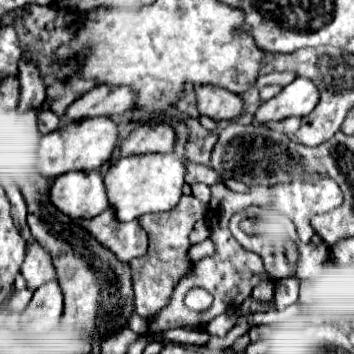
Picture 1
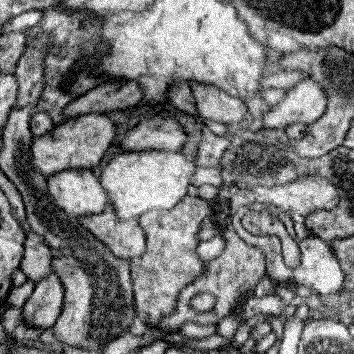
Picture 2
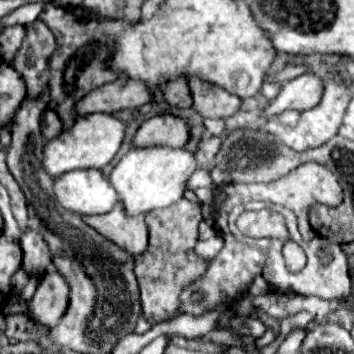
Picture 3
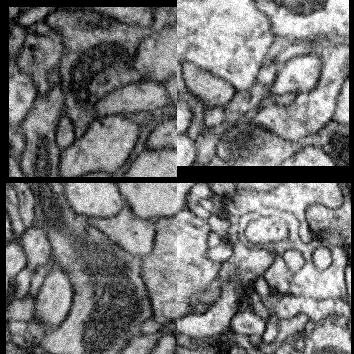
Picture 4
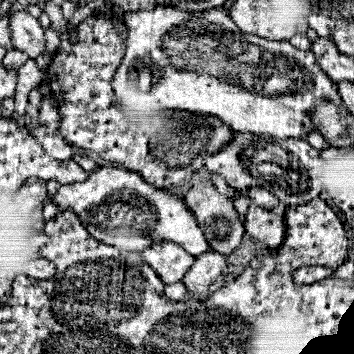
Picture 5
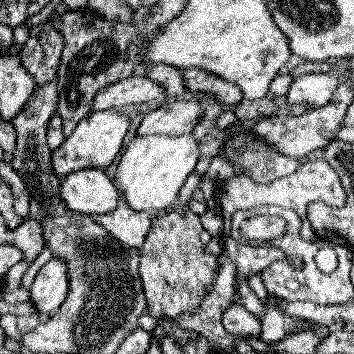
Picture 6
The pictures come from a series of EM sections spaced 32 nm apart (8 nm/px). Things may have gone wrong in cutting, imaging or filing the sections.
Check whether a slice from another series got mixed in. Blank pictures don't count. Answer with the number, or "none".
5

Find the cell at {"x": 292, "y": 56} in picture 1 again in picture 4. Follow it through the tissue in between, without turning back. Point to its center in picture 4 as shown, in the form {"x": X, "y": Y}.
{"x": 312, "y": 110}

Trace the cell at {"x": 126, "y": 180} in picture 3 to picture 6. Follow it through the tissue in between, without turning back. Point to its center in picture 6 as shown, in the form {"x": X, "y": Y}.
{"x": 149, "y": 173}

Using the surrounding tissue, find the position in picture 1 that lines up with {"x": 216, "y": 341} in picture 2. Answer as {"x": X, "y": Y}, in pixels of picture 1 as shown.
{"x": 210, "y": 336}

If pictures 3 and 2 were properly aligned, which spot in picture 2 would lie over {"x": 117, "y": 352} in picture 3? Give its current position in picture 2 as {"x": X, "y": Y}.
{"x": 113, "y": 353}

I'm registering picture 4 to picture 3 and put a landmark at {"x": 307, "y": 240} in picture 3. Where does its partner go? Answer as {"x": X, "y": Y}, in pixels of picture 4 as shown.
{"x": 307, "y": 244}

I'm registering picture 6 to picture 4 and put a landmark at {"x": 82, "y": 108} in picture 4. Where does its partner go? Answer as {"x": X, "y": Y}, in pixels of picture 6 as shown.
{"x": 71, "y": 107}

